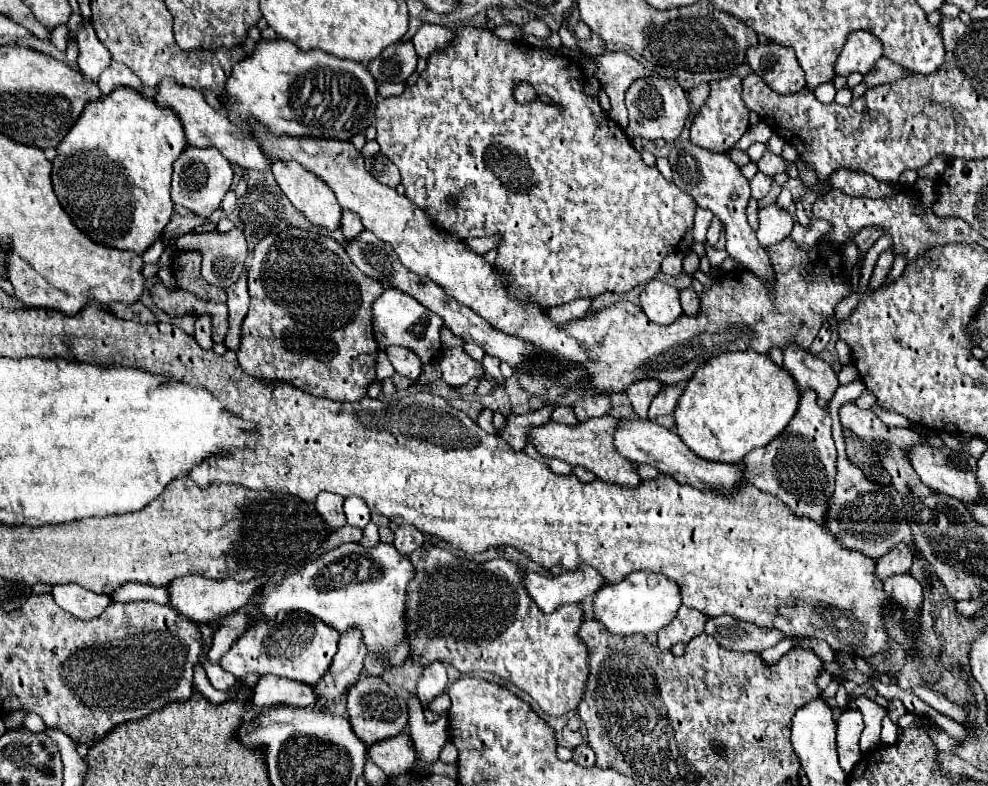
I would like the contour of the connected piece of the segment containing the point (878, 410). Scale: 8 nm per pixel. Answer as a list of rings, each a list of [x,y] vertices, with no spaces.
[[[877,404],[871,406],[871,412],[877,414],[887,426],[911,426],[911,422],[907,422],[907,418],[903,418],[901,414],[895,414],[893,410],[885,410],[885,408],[877,406]]]

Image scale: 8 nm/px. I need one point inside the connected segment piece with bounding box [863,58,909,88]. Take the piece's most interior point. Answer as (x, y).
(885, 71)

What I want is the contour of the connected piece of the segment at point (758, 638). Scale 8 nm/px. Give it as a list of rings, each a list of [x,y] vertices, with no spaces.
[[[719,616],[717,618],[717,642],[731,650],[765,650],[785,640],[787,636],[779,634],[779,630],[761,628],[751,622],[739,620],[735,616]]]

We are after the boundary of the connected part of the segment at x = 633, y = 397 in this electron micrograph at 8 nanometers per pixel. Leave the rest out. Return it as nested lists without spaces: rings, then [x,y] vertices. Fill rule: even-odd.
[[[647,378],[643,382],[633,382],[627,388],[627,396],[629,396],[633,410],[639,418],[647,418],[649,404],[653,402],[653,398],[659,394],[661,388],[663,388],[663,382],[655,382],[653,378]]]

